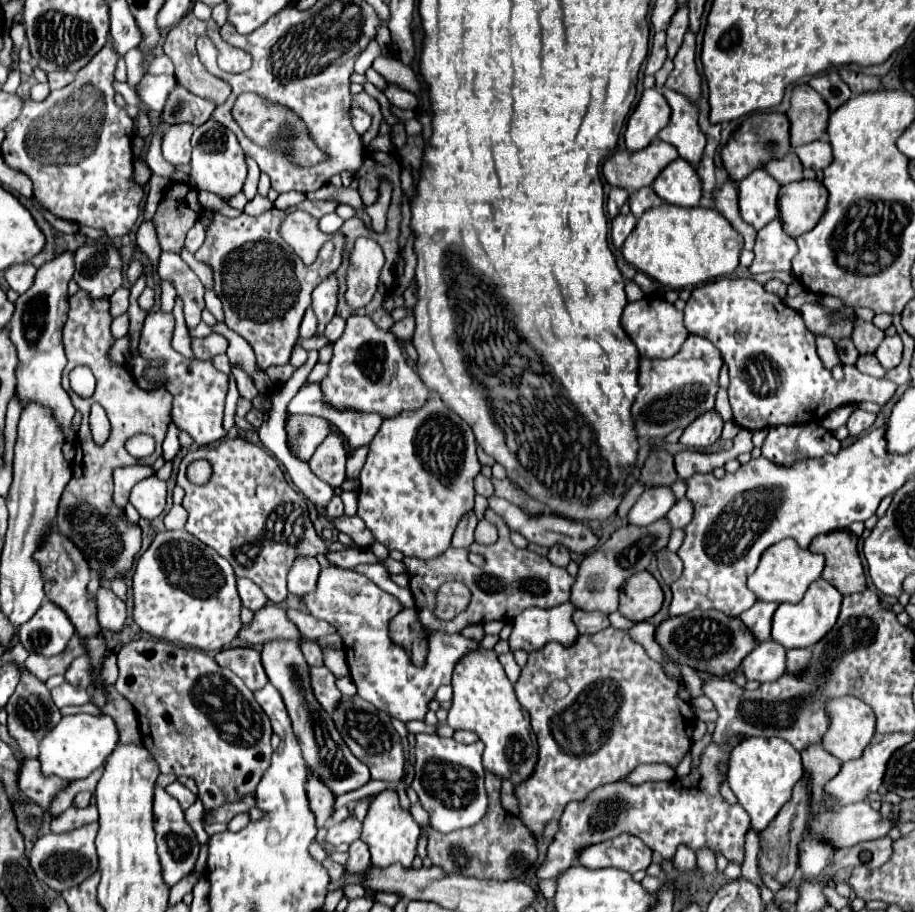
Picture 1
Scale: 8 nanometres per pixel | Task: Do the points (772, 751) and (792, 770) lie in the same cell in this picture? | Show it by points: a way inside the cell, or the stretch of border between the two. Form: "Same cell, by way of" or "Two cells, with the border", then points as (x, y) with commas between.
Same cell, by way of (782, 757)

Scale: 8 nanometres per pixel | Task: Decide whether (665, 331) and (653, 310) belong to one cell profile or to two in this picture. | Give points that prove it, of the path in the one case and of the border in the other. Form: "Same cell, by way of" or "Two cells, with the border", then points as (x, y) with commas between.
Same cell, by way of (660, 310)

